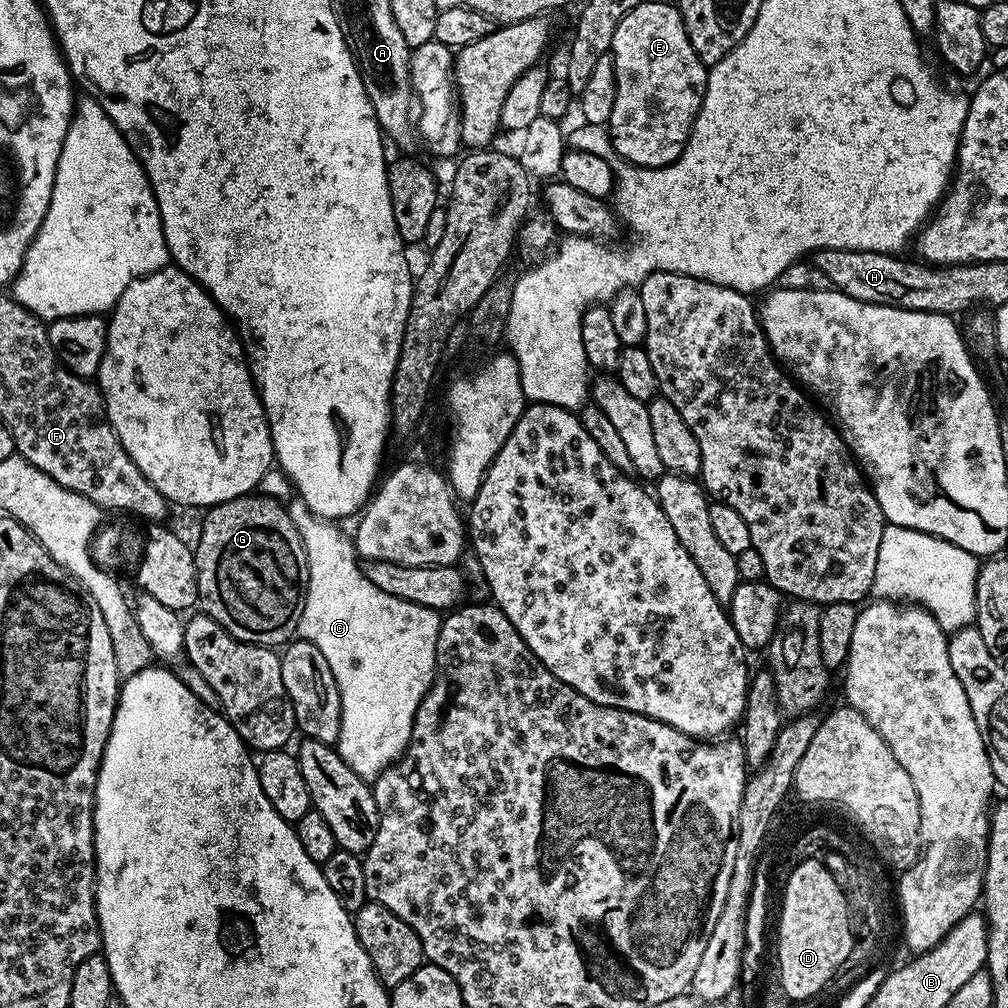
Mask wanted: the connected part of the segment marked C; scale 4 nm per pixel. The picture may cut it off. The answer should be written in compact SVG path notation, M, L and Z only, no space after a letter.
M299 498L287 501L286 507L302 538L308 563L308 588L304 591L304 609L296 630L299 639L314 642L314 646L322 650L336 679L340 695L340 733L334 747L354 774L372 782L395 764L412 742L416 711L436 678L436 647L442 616L432 608L423 608L394 598L394 594L386 594L386 590L378 590L378 586L366 578L353 537L349 533L347 536L339 523L313 516L306 502Z

